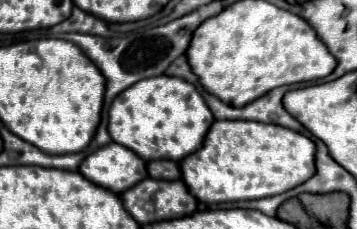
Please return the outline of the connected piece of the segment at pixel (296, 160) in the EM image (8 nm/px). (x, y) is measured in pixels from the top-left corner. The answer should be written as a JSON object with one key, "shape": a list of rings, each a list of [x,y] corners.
{"shape":[[[214,121],[204,145],[180,161],[184,185],[200,203],[232,203],[280,195],[314,173],[316,145],[290,129],[258,121]]]}

